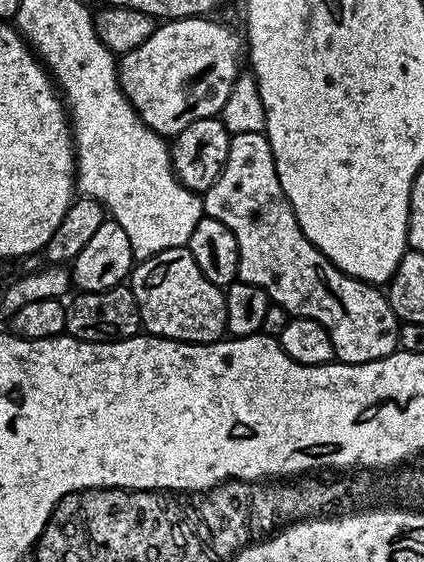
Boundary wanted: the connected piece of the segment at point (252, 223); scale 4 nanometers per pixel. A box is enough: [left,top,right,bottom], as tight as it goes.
[203,132,401,364]

